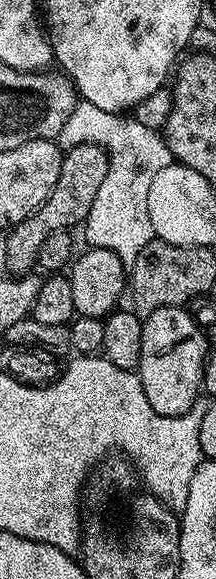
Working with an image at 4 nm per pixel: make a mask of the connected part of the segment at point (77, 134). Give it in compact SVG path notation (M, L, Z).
M79 101L69 121L61 125L57 142L63 149L92 143L107 152L111 164L105 181L101 181L101 189L97 189L97 201L93 201L93 209L87 214L83 235L92 248L112 250L126 265L137 261L137 253L151 243L155 233L149 221L149 184L173 163L162 134L149 129L149 125L141 125L130 114L105 113L97 105Z

